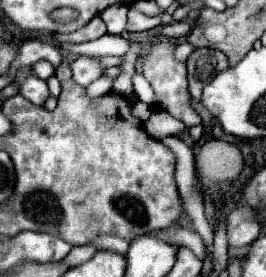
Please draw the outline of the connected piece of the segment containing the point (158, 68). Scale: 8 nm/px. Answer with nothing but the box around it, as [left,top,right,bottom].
[143,41,201,125]

